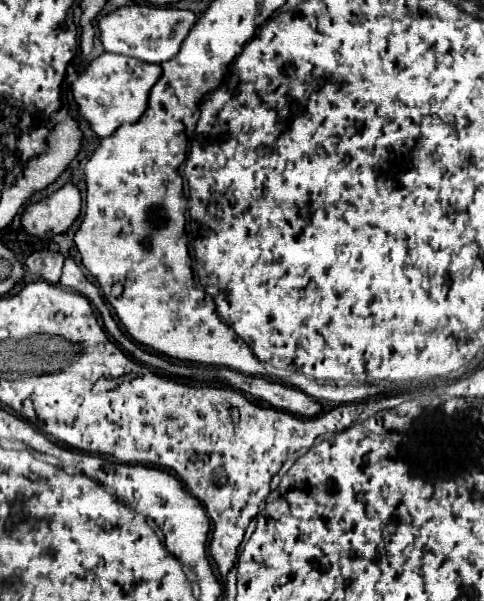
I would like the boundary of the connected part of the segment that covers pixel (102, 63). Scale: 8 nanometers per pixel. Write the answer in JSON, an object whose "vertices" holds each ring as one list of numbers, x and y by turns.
{"vertices":[[104,52,102,56,94,58,72,84,78,114,90,124,90,128,98,138,106,138,118,126,136,122,144,114,150,88,158,82,160,76,162,68,158,64,148,64,142,60,132,60,128,56,116,56]]}

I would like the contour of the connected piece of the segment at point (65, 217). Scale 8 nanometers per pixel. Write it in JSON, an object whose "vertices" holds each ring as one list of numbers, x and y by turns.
{"vertices":[[64,184,40,202,30,204,20,216,20,226,30,236,56,236,72,226,80,214,80,208,80,190,74,184]]}

